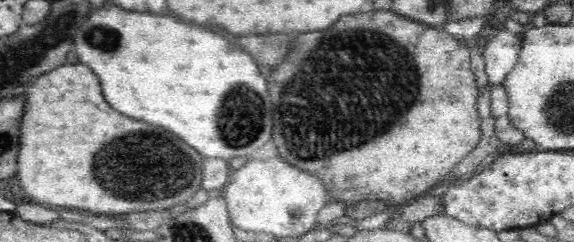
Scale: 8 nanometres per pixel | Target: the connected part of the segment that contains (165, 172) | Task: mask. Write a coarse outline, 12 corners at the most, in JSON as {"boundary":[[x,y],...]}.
{"boundary":[[89,66],[24,95],[16,175],[36,204],[172,209],[202,156],[118,114]]}

